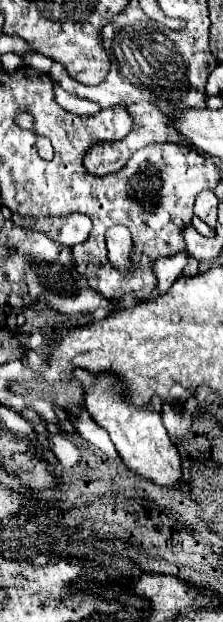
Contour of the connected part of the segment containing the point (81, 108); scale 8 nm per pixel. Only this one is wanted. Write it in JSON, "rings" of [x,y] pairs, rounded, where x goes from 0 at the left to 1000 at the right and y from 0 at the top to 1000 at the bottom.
{"rings":[[[251,141],[251,164],[323,180],[323,183],[395,183],[395,186],[422,186],[430,180],[448,180],[457,174],[430,167],[430,164],[404,164],[404,161],[368,161],[350,154],[323,154],[305,148],[287,148],[278,141]]]}

